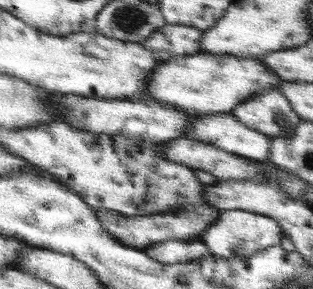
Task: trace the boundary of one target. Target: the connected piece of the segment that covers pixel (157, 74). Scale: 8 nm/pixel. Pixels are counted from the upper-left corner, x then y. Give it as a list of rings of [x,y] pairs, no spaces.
[[[199,51],[195,55],[177,56],[156,65],[148,84],[147,99],[191,114],[231,113],[241,103],[260,92],[277,89],[281,83],[280,76],[260,58]]]

